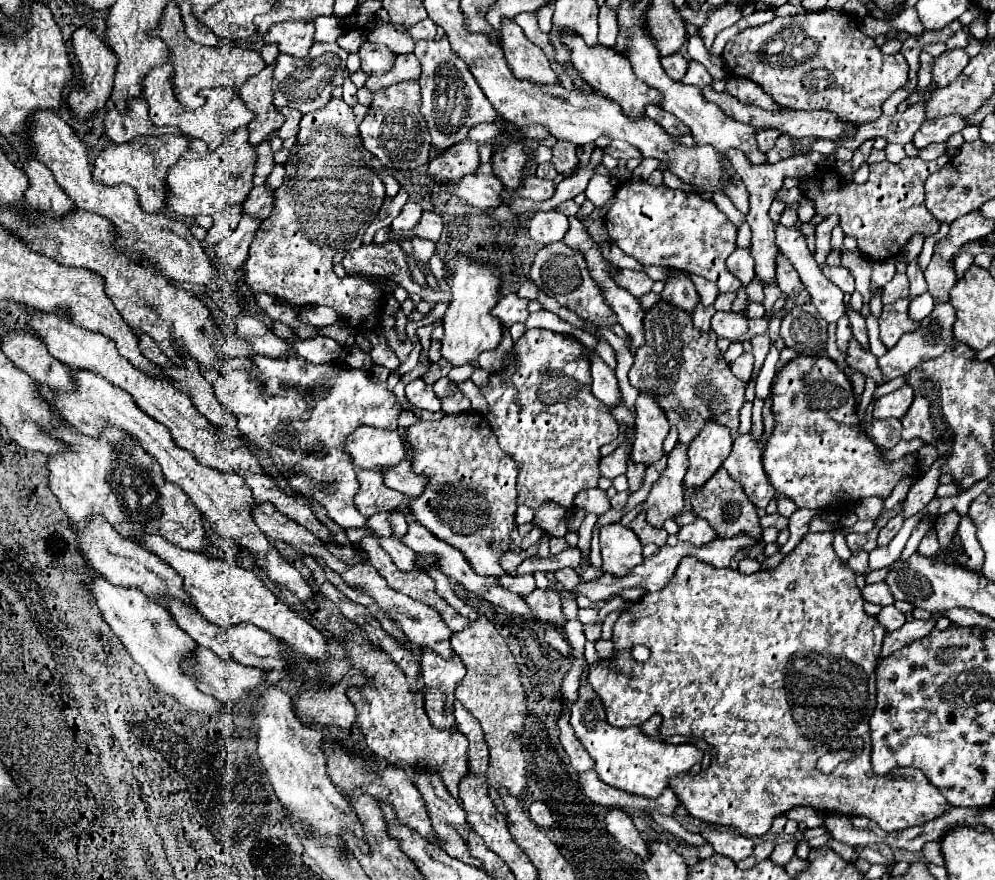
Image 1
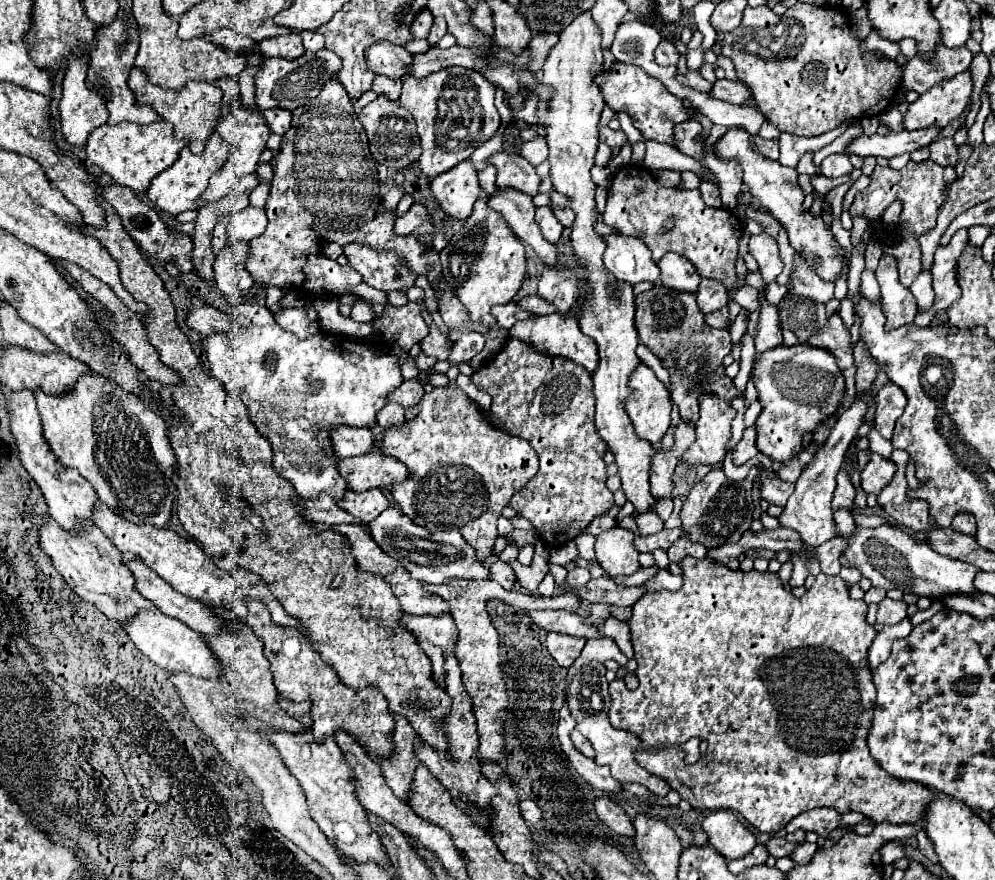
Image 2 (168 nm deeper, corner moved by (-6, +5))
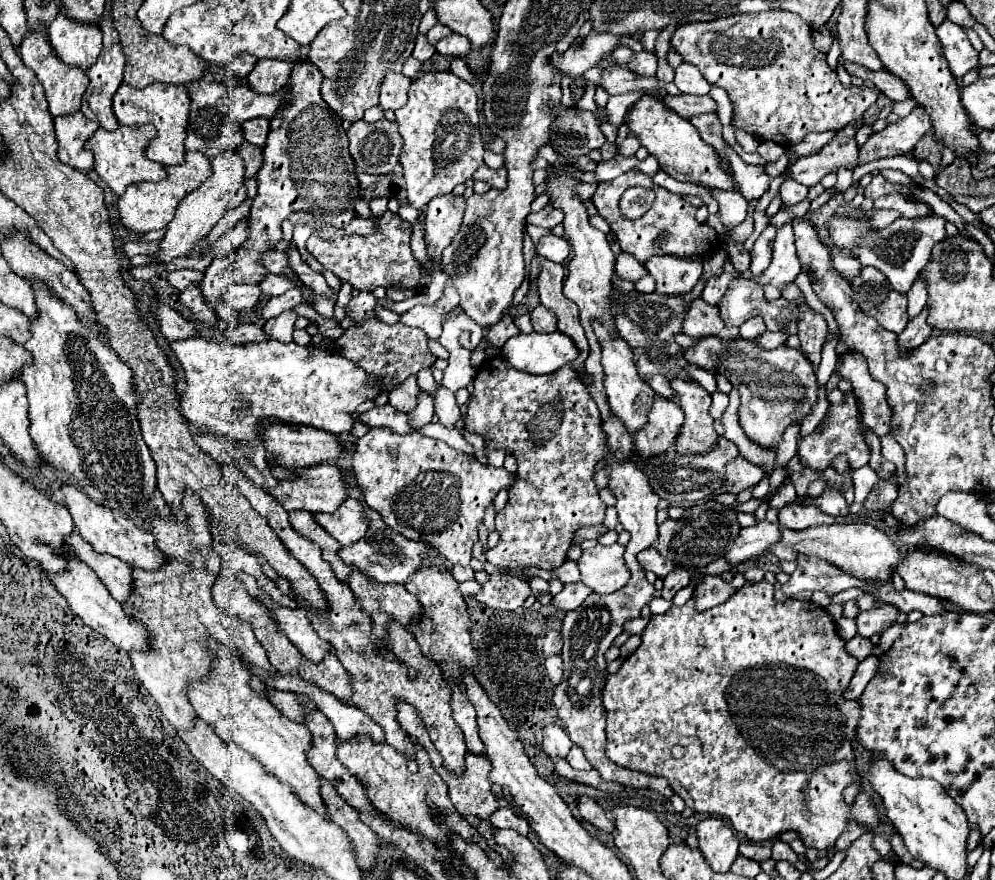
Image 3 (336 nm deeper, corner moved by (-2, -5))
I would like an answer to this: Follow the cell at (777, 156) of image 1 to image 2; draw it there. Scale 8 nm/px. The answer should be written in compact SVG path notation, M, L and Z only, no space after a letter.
M758 134L752 136L752 148L756 152L760 152L764 158L768 160L778 160L778 140L764 140Z

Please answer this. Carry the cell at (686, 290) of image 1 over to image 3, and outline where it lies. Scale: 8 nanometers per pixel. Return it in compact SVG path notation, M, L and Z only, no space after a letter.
M654 256L646 262L648 272L656 280L656 292L680 296L690 292L702 276L702 258Z

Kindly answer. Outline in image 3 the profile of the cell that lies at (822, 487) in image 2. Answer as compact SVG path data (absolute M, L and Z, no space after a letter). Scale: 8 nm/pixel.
M762 520L756 526L740 530L740 536L734 542L734 546L728 550L726 560L732 564L732 568L736 568L740 562L768 550L772 542L780 542L780 526Z

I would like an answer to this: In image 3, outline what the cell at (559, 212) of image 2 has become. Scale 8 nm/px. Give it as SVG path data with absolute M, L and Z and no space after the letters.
M546 206L544 210L540 210L540 212L536 212L536 214L534 214L534 212L528 214L526 222L528 222L528 224L534 224L534 226L542 226L542 228L552 230L554 226L558 226L558 224L562 222L562 218L564 218L564 214L562 214L560 210L552 208L552 206Z

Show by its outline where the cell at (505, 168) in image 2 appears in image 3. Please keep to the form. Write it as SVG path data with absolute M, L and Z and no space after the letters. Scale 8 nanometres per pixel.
M480 166L476 172L474 172L474 180L484 180L492 186L496 186L496 189L503 190L507 185L508 173L505 167L498 170L492 170L488 166Z

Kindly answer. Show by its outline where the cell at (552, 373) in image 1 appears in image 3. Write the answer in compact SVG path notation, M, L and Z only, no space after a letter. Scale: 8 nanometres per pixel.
M488 358L474 376L474 396L468 402L466 428L486 436L488 448L508 450L518 458L518 482L510 488L508 504L496 514L496 530L500 544L486 552L494 566L518 572L526 566L554 570L566 562L566 552L572 546L574 532L582 526L596 526L604 522L606 504L598 498L594 484L594 466L604 454L604 432L600 430L600 412L592 396L576 378L576 370L564 366L546 376L520 374L512 370L504 358Z

